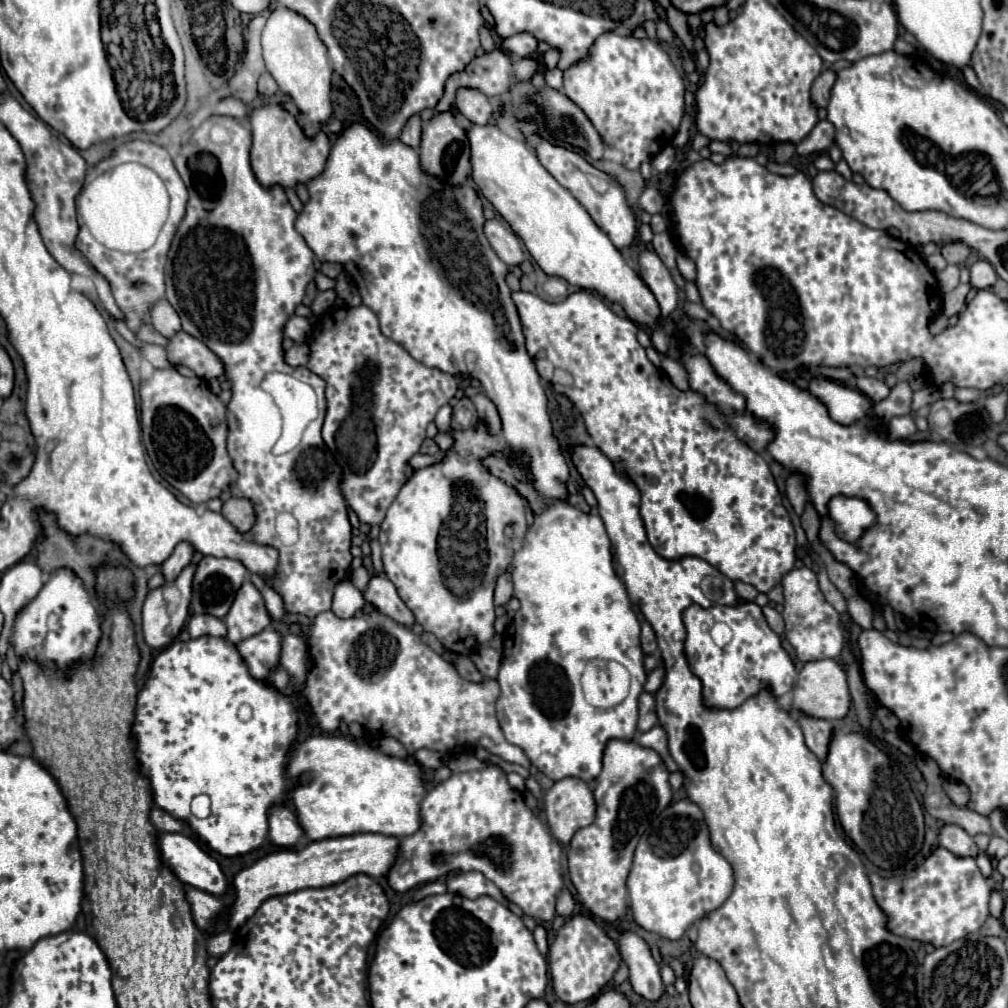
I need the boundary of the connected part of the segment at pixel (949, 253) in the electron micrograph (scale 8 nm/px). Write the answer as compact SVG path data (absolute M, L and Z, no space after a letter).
M951 243L951 245L943 245L941 247L941 255L947 259L947 263L963 263L969 255L969 247L965 243Z

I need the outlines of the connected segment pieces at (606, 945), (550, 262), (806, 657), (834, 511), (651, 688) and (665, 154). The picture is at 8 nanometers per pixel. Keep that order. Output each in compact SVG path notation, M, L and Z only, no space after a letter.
M575 915L565 921L549 947L549 969L555 995L569 1005L595 997L607 985L607 981L611 981L619 969L619 963L621 959L615 943L589 915Z
M473 125L467 129L467 135L475 185L523 239L537 265L547 275L563 277L575 287L593 289L605 299L617 301L631 321L655 327L659 307L649 287L629 267L611 239L593 223L585 207L539 163L533 149L525 141L505 135L495 125Z
M793 569L783 577L783 619L785 619L785 637L791 643L795 657L801 663L819 661L819 659L837 659L843 649L843 629L839 621L839 613L823 599L819 591L817 577L811 569Z
M833 497L829 501L829 515L835 521L837 533L845 541L857 541L861 533L875 523L871 507L855 497Z
M659 663L657 669L647 675L647 683L645 683L643 689L645 689L647 693L655 693L655 691L661 687L661 681L663 681L663 665Z
M669 145L669 147L661 149L661 151L653 157L651 165L653 165L657 171L667 171L667 169L673 165L673 161L675 161L675 149Z

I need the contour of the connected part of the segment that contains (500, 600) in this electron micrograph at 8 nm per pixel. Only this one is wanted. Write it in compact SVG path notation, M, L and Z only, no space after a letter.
M505 571L505 573L497 579L497 587L495 587L495 605L503 607L511 597L513 597L513 581L511 581L511 573Z

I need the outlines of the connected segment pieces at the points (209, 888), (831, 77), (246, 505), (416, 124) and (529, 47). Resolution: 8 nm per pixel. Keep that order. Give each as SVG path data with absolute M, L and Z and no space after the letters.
M163 833L159 837L159 847L163 863L181 879L181 883L217 897L227 893L229 883L219 863L203 851L197 841L183 833Z
M825 69L815 81L813 81L813 87L811 87L811 101L817 109L825 109L827 103L829 103L829 91L831 91L831 85L835 81L835 71L831 69Z
M231 497L223 503L223 511L221 515L225 515L225 519L237 527L237 531L247 533L251 531L253 523L255 523L255 505L249 499L239 499L239 497Z
M413 115L413 117L405 123L399 139L401 139L405 145L413 147L413 149L419 147L419 139L421 139L421 119L419 119L419 115Z
M517 33L509 39L503 39L503 49L515 57L533 55L537 51L537 45L539 45L539 41L529 33Z

